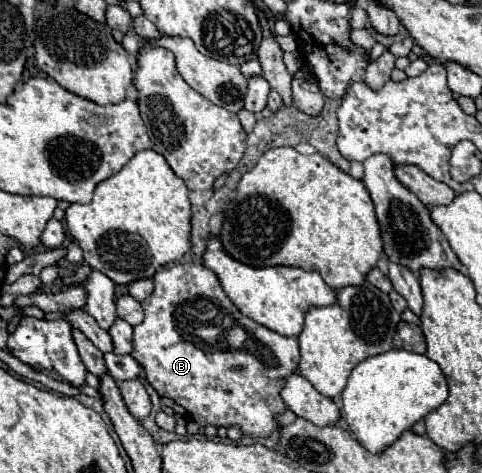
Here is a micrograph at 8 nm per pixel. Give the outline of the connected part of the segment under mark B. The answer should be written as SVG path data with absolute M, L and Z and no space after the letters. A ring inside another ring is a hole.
M192 262L156 272L154 292L144 300L144 314L142 324L134 326L132 356L160 396L172 398L202 424L238 424L244 434L254 436L268 436L272 430L280 428L274 414L286 410L280 390L300 360L296 338L276 334L274 330L244 316L224 294L214 272ZM210 302L224 308L246 330L248 338L242 348L216 350L192 338L188 326L194 316L204 316Z

